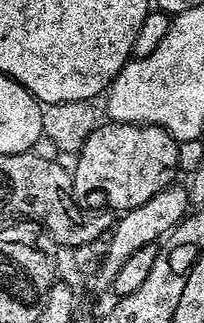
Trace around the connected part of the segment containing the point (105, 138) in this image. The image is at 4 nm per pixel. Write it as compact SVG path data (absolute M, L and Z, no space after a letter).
M102 122L87 137L83 149L75 156L77 164L71 167L74 201L78 207L93 213L106 209L124 213L143 205L143 201L174 182L173 174L179 171L178 144L169 132L149 123Z

